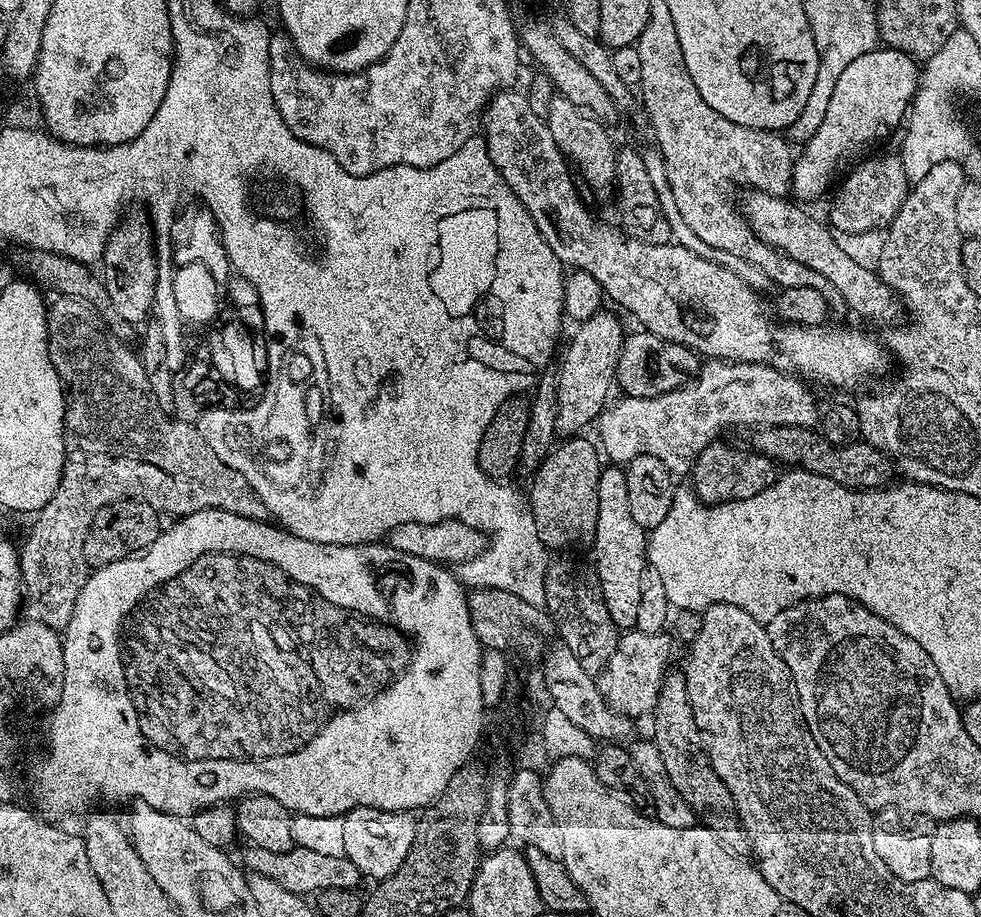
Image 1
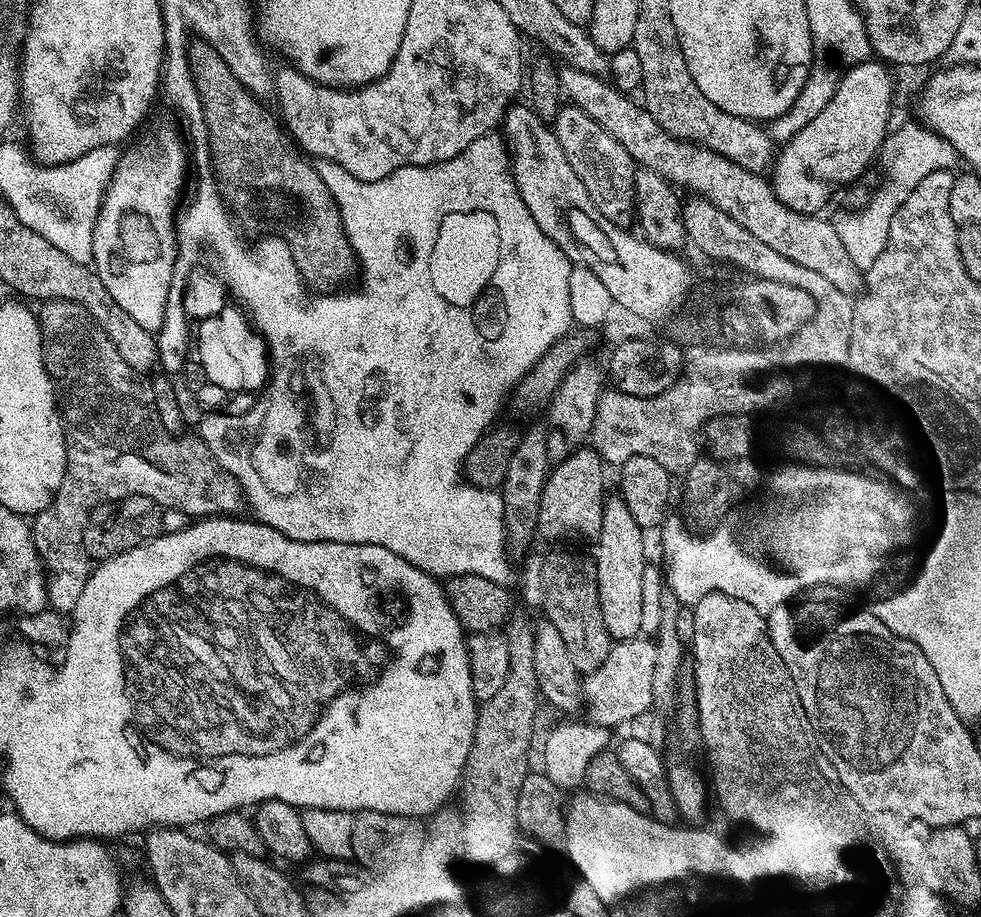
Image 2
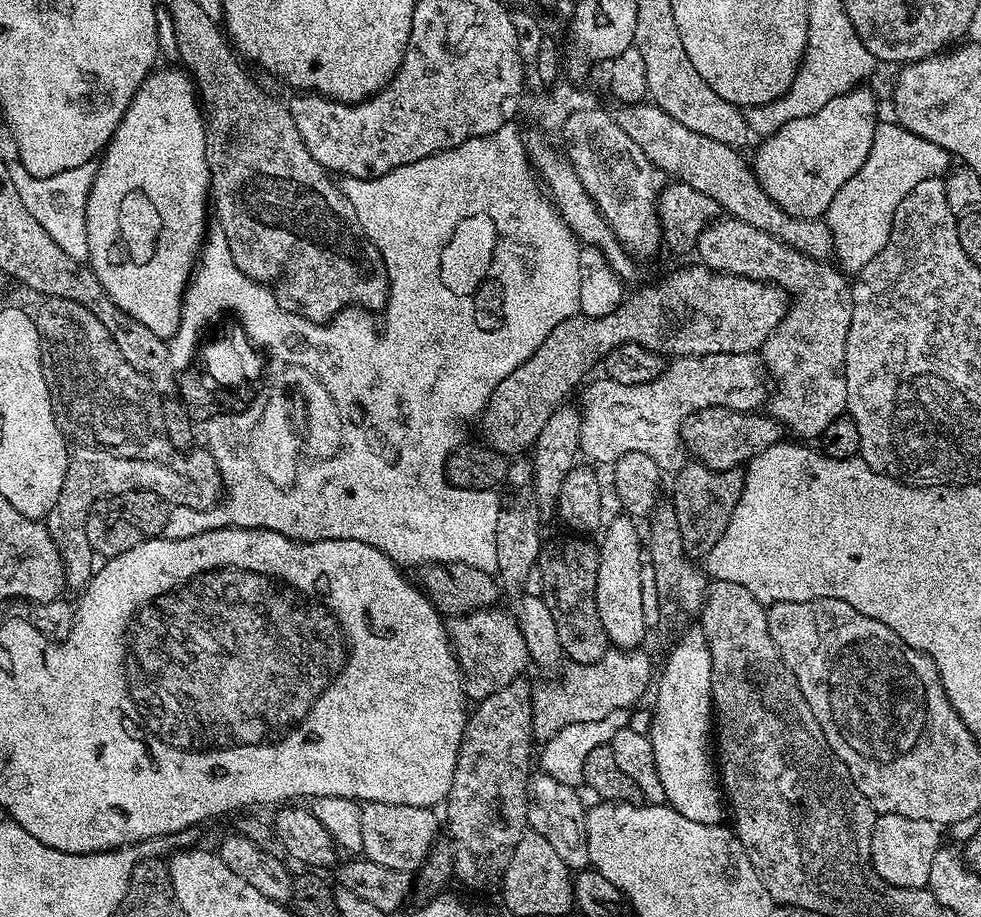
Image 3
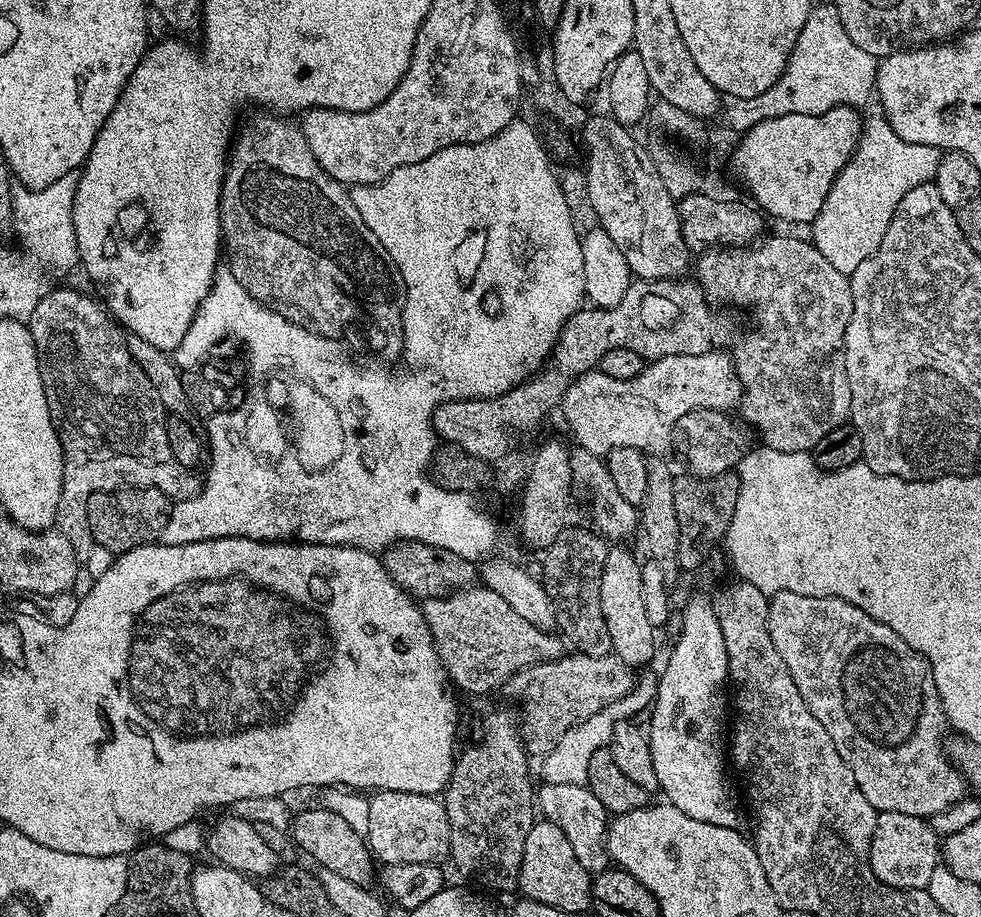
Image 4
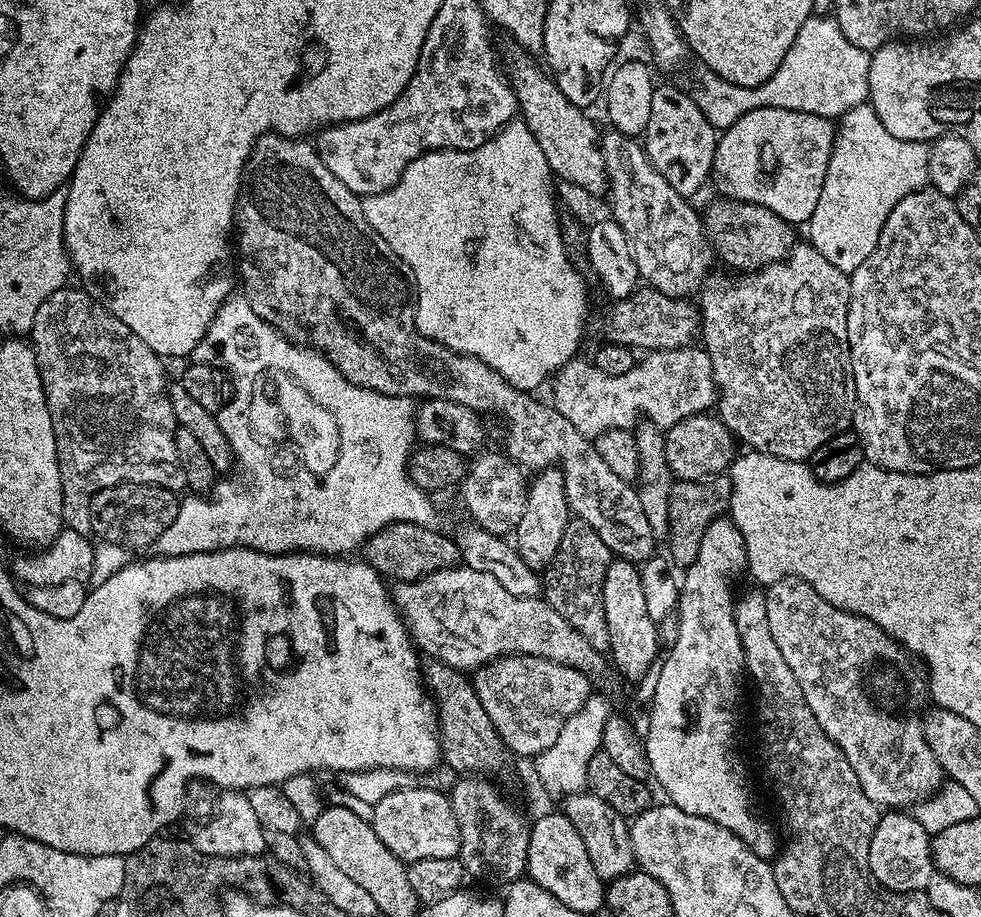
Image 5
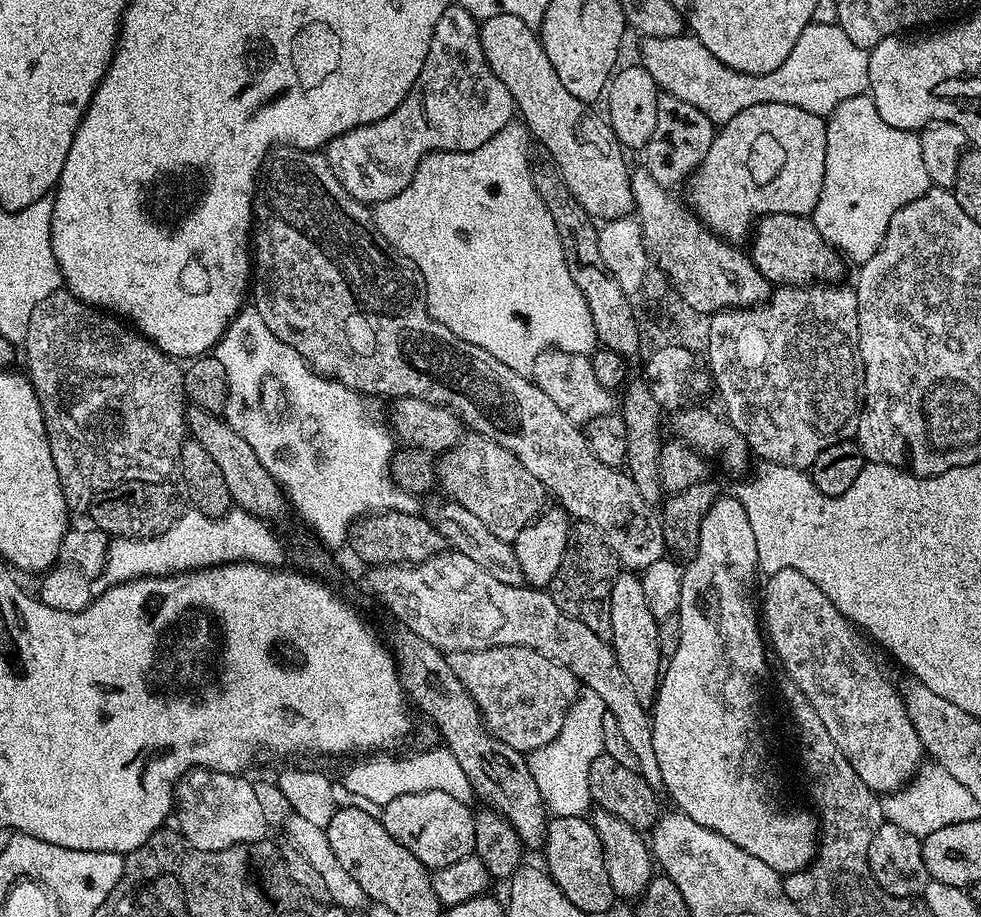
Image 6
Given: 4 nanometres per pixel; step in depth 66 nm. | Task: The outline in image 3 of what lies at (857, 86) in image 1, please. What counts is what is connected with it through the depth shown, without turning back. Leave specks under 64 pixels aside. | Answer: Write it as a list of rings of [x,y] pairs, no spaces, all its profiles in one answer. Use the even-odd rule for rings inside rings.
[[[868,86],[852,88],[846,94],[833,98],[818,110],[818,114],[810,114],[810,118],[796,118],[794,122],[786,122],[777,132],[765,135],[756,152],[754,171],[762,190],[770,194],[770,198],[786,214],[819,220],[825,215],[834,202],[834,194],[858,174],[862,162],[870,154],[870,146],[874,142],[874,134],[878,117],[876,117],[876,96]]]

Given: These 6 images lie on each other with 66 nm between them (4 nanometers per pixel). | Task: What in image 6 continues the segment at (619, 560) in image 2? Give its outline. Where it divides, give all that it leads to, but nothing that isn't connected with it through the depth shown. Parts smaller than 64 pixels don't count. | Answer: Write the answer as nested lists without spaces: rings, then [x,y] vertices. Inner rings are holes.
[[[624,570],[617,575],[610,590],[610,610],[606,615],[610,618],[610,643],[618,658],[618,666],[622,666],[622,674],[626,674],[631,688],[638,694],[638,702],[651,705],[655,701],[662,675],[662,657],[658,646],[659,626],[654,614],[650,614],[646,593],[642,591],[642,582],[635,571]]]

